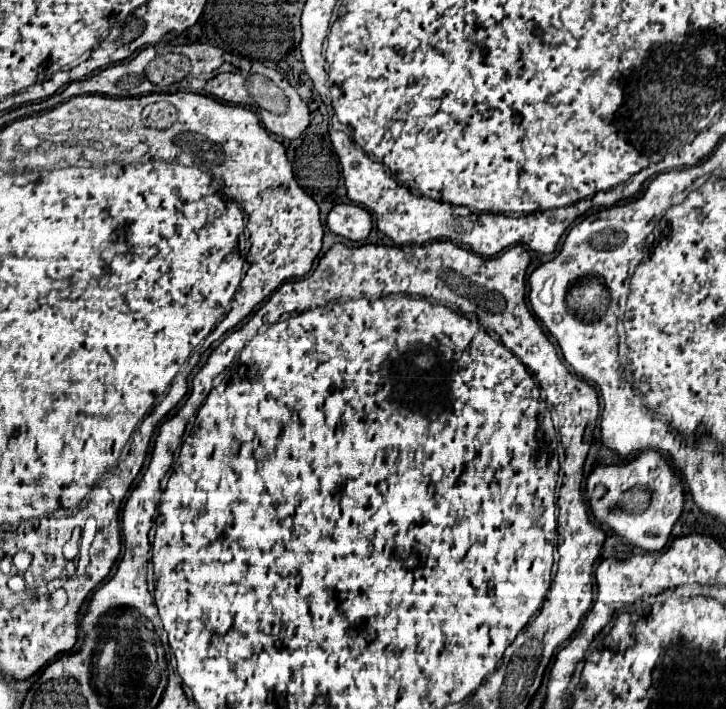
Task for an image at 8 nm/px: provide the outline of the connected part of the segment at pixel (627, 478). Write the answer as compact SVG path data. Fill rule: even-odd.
M655 450L643 452L623 466L597 466L587 476L587 490L603 490L601 498L589 498L589 508L601 526L615 530L625 542L651 552L667 544L671 528L683 510L681 478Z

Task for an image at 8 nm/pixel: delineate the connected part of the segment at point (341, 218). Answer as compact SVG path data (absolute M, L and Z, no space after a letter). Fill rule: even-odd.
M337 204L327 214L325 224L333 234L339 234L347 240L365 240L371 232L371 214L361 206Z

